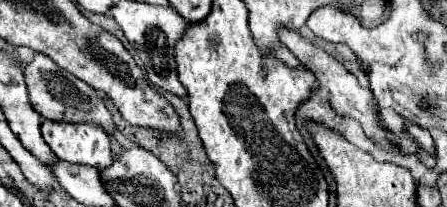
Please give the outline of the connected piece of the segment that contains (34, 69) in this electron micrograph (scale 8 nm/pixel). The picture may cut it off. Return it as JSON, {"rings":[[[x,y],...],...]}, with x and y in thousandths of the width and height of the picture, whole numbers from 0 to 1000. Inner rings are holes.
{"rings":[[[78,256],[78,285],[69,314],[56,324],[56,401],[65,430],[65,478],[74,527],[105,585],[141,585],[141,594],[199,594],[226,614],[244,662],[248,691],[257,691],[253,643],[262,633],[262,604],[253,585],[253,556],[235,517],[235,478],[226,449],[217,449],[208,420],[199,420],[190,391],[172,382],[154,343],[123,314],[105,266]]]}

